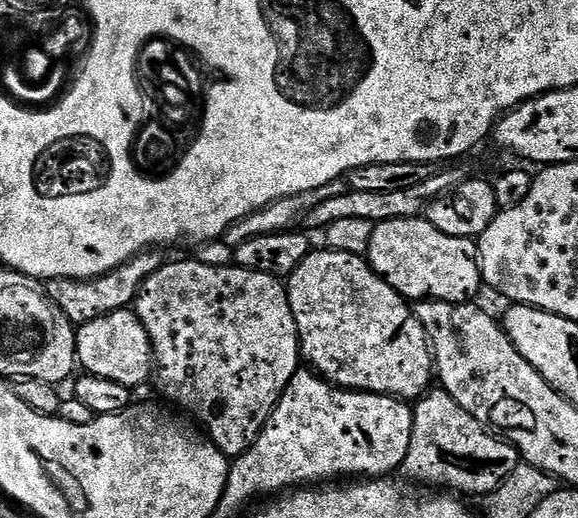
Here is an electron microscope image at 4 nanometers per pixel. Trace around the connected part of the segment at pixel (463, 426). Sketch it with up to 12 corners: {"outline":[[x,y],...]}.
{"outline":[[445,389],[417,398],[408,480],[482,499],[516,447]]}

